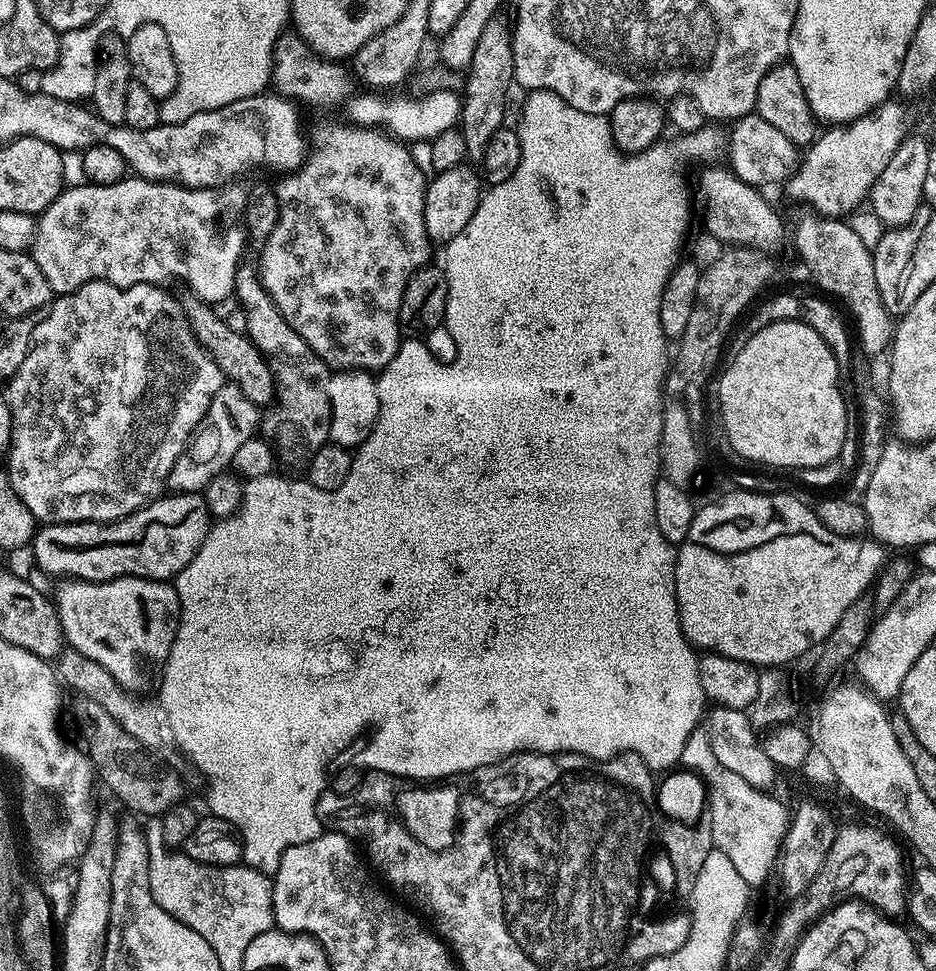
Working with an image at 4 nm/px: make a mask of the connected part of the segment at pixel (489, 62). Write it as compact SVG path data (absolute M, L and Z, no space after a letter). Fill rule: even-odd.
M490 23L482 31L482 38L474 49L473 60L466 69L468 81L462 87L459 129L466 138L466 154L472 162L483 161L490 138L505 127L504 107L508 104L508 87L514 84L514 58L512 54L512 34L509 25Z

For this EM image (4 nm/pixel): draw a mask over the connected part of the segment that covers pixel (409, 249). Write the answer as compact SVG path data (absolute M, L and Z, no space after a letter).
M332 128L320 141L315 141L310 155L295 172L285 175L284 185L278 188L278 200L280 196L280 221L272 228L264 249L258 255L258 271L260 283L268 291L268 296L278 306L282 318L298 330L298 334L318 354L324 363L332 370L345 368L362 368L365 370L379 370L387 366L390 358L402 343L402 329L400 325L400 307L402 306L403 292L407 288L407 282L411 280L420 268L429 263L428 248L430 241L426 234L426 222L424 221L424 189L426 187L426 175L416 165L416 160L407 152L401 141L385 134L383 131L373 128Z

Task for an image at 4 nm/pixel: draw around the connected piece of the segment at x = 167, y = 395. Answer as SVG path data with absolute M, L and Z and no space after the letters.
M95 280L73 292L57 295L52 301L52 307L34 330L32 344L28 347L26 358L22 358L22 366L18 366L16 373L6 380L8 409L12 415L12 437L8 443L6 471L10 486L14 486L14 494L22 498L26 510L30 510L30 514L34 514L41 525L81 524L84 520L111 522L137 512L145 504L151 504L153 500L159 500L165 495L168 475L174 462L178 462L178 458L188 447L193 432L210 410L210 402L214 402L214 394L218 394L225 382L223 370L200 345L194 334L185 305L179 304L163 287L135 284L129 288L119 288L117 284Z

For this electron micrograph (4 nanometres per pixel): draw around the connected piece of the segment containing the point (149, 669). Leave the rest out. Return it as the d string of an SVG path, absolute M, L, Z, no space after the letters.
M123 576L117 580L68 580L54 596L56 613L60 616L60 625L64 631L64 639L75 651L86 654L86 658L94 658L123 688L132 692L143 693L148 683L161 675L168 651L176 637L176 628L180 624L180 599L175 587L163 580L143 580L137 576Z

